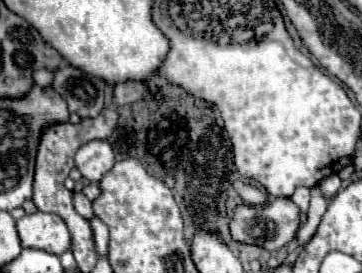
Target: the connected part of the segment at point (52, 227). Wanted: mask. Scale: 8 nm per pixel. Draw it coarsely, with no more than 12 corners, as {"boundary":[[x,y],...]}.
{"boundary":[[53,213],[17,221],[23,247],[63,255],[71,247],[65,221]]}

